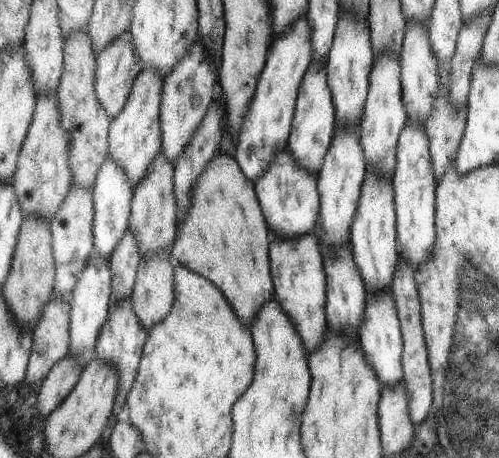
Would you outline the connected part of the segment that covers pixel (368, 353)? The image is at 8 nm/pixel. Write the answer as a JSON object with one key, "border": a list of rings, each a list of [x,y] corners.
{"border":[[[379,291],[370,294],[365,315],[367,315],[367,319],[363,319],[359,329],[357,329],[357,337],[361,343],[361,349],[365,353],[365,359],[369,361],[373,371],[377,373],[377,379],[381,381],[383,388],[396,387],[403,378],[402,336],[396,306],[391,299],[391,291]]]}

